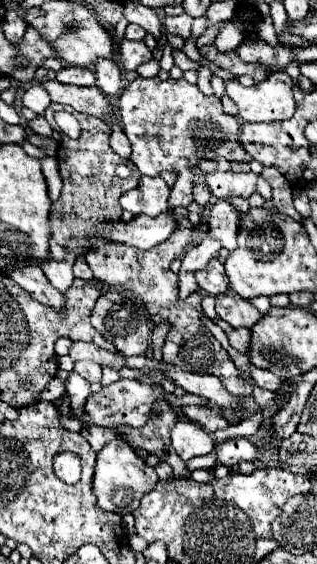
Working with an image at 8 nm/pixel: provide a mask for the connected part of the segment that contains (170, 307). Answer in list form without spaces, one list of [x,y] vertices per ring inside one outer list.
[[[181,225],[179,231],[175,231],[167,241],[163,241],[161,245],[149,249],[149,251],[139,251],[133,249],[129,245],[103,245],[95,251],[89,251],[85,255],[87,265],[93,271],[93,277],[97,281],[101,281],[107,287],[113,287],[115,291],[131,291],[135,297],[139,297],[149,313],[149,319],[153,325],[159,323],[169,323],[171,329],[165,337],[163,343],[163,361],[177,365],[185,371],[193,371],[193,367],[197,367],[199,373],[213,373],[221,379],[223,387],[239,397],[249,397],[252,395],[253,386],[245,383],[239,377],[239,371],[235,367],[235,363],[229,359],[227,351],[221,347],[221,343],[201,325],[201,311],[199,311],[199,303],[201,303],[201,295],[199,293],[191,293],[187,299],[179,299],[179,279],[177,275],[169,269],[169,261],[173,261],[175,257],[179,257],[191,239],[193,233],[193,225]]]

